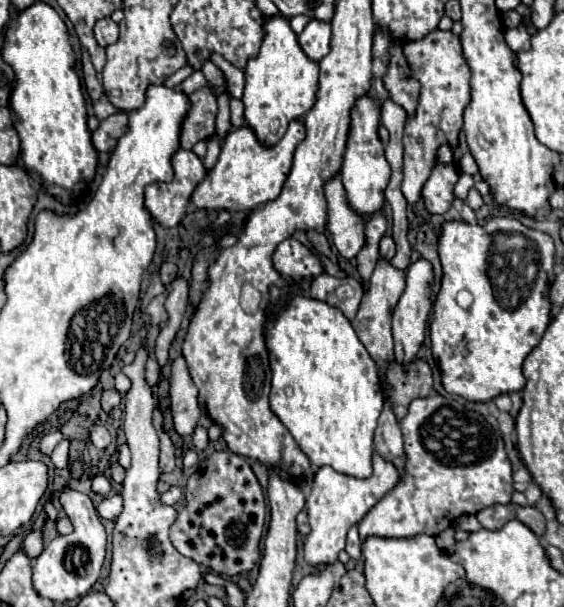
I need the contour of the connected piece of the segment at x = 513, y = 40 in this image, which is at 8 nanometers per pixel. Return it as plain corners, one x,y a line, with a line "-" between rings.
522,19
522,23
514,29
506,29
506,43
512,51
524,51
524,49
530,49
530,33
526,29
526,19

